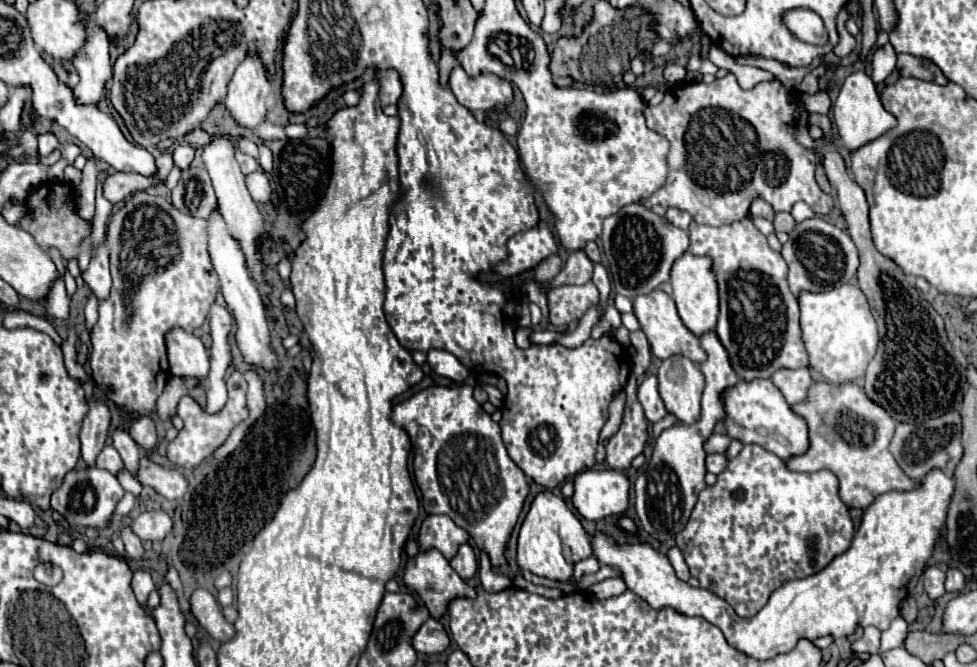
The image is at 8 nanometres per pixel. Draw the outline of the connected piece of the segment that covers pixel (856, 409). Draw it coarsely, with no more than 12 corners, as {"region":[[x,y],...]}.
{"region":[[813,383],[793,411],[847,507],[917,489],[889,453],[895,421],[855,383]]}

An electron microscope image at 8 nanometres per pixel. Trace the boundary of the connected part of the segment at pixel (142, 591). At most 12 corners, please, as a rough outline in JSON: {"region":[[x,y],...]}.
{"region":[[147,571],[133,573],[135,597],[149,617],[153,609],[147,607],[149,593],[155,589]]}

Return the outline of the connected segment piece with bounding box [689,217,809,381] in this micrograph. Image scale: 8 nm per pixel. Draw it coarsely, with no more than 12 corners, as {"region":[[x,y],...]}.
{"region":[[747,217],[693,221],[739,379],[807,367],[785,259]]}

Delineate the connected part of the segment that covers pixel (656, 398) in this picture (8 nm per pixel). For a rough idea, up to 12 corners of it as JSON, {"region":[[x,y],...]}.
{"region":[[647,375],[637,399],[651,423],[667,415],[657,391],[657,377]]}

